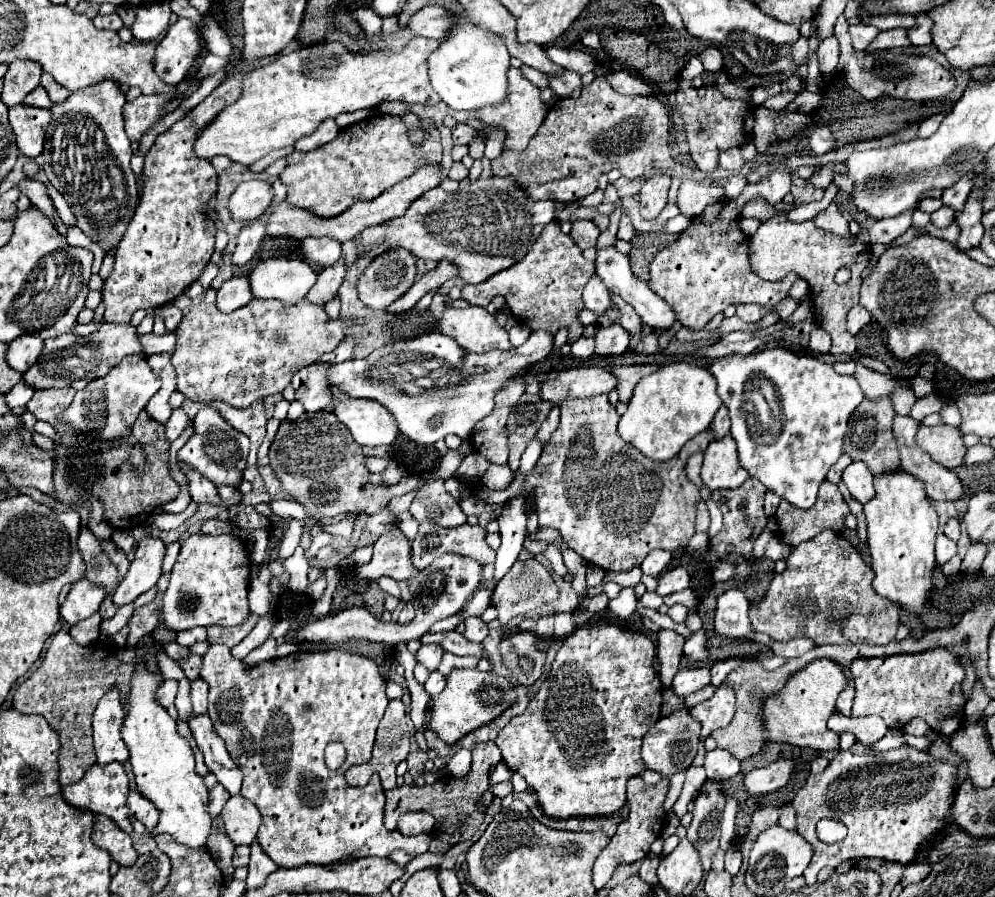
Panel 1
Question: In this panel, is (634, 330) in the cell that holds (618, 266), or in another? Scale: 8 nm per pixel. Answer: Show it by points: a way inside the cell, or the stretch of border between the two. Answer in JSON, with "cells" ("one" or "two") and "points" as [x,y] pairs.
{"cells":"two","points":[[610,293],[619,295],[627,304],[630,304],[632,309],[635,309],[635,312],[641,317],[643,323]]}

